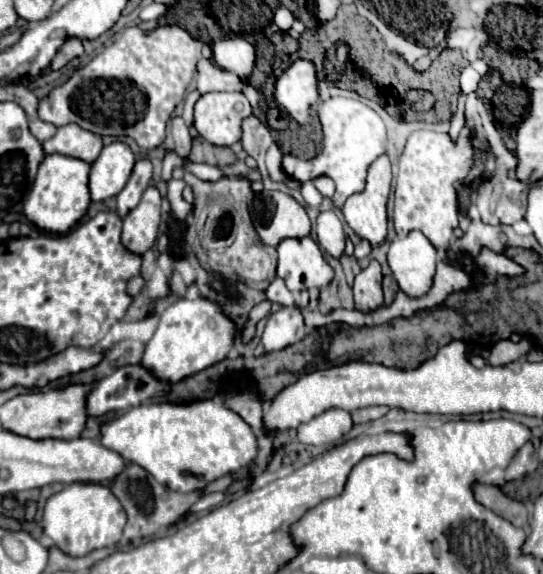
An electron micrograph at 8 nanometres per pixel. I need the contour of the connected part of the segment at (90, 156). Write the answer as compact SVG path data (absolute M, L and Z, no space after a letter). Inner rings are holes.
M76 123L64 125L58 129L58 133L46 141L44 145L44 153L60 153L66 157L76 157L82 159L86 163L94 163L102 151L102 137L84 131L82 127L78 127Z

